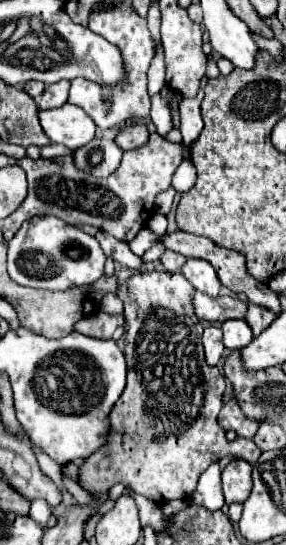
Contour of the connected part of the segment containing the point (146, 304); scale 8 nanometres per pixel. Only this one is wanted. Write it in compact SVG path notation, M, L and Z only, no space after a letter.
M141 272L119 284L117 296L125 304L125 358L127 358L127 388L119 402L111 410L111 434L107 446L91 454L79 466L79 486L87 490L101 504L109 498L109 488L117 482L127 484L137 494L163 504L173 498L187 500L197 486L201 472L219 458L247 454L247 460L257 460L261 450L253 440L237 437L233 442L225 438L225 430L217 424L217 414L223 404L225 378L223 374L205 362L201 332L203 326L191 310L191 290L193 286L179 272Z

